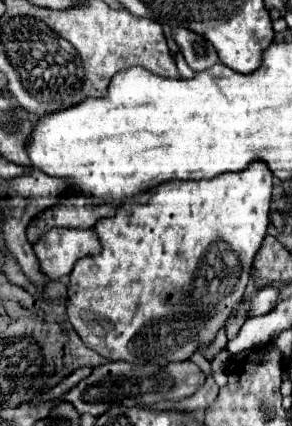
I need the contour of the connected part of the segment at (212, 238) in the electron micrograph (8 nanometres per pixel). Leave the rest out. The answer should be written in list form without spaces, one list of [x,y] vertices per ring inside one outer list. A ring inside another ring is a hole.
[[[261,160],[251,162],[241,172],[227,172],[211,180],[171,180],[117,206],[115,216],[101,218],[95,230],[51,228],[33,248],[47,278],[57,280],[73,270],[67,312],[85,346],[107,360],[123,360],[135,366],[147,362],[165,366],[187,360],[203,342],[211,342],[233,312],[235,302],[243,298],[253,258],[267,234],[271,188],[273,174]]]

